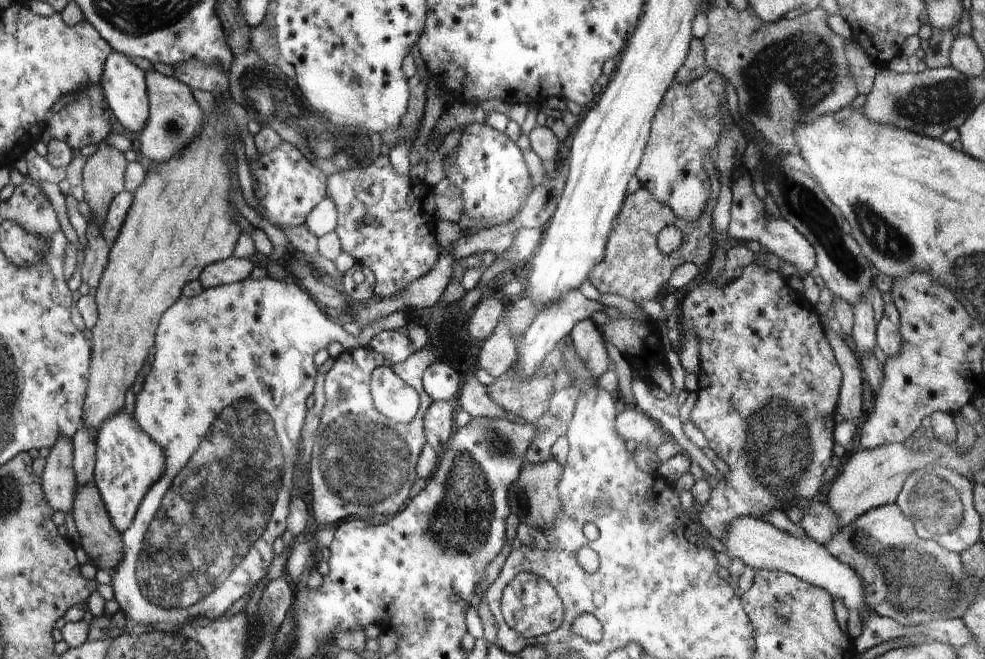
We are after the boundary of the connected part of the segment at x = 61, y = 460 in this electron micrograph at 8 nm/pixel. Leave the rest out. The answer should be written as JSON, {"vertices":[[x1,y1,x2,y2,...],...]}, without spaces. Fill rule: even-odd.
{"vertices":[[59,436,59,442,50,449,50,454,45,458,45,467,41,472,43,492,48,504,58,513,64,516,68,512,74,510,76,488,78,484,78,477,75,475,74,469,74,446,71,439]]}

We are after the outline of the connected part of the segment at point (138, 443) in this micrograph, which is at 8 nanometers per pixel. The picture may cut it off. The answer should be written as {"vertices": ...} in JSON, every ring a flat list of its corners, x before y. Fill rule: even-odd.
{"vertices":[[125,408,104,422,95,435,95,441,97,451,93,481,102,493,114,526,123,534,132,524,136,511,150,487,165,473,167,456,165,450,152,440]]}

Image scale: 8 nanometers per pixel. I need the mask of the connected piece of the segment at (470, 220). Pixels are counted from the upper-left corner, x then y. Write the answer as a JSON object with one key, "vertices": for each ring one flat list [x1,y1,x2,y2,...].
{"vertices":[[475,122,462,128,461,138,454,153,443,158,444,174,460,191,463,197,463,215,457,220,460,228,466,232,493,226,505,225,520,208,526,188,528,188,528,170,524,166,524,158,518,150,518,145,512,142,506,133,492,128,486,123]]}

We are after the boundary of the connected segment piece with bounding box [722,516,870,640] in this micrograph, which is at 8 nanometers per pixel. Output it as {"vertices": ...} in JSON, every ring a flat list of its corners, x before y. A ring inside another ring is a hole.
{"vertices":[[753,516,734,520,722,542,726,547,725,553,731,559,740,559,746,566,751,566,757,571,763,569,797,576,809,585,828,591,832,597,840,598,849,610,847,629,850,638,855,640,862,634,865,622,863,612,870,610,864,598,863,580,852,568,842,564,828,553,824,545,814,539,802,539,783,532,761,518]]}

